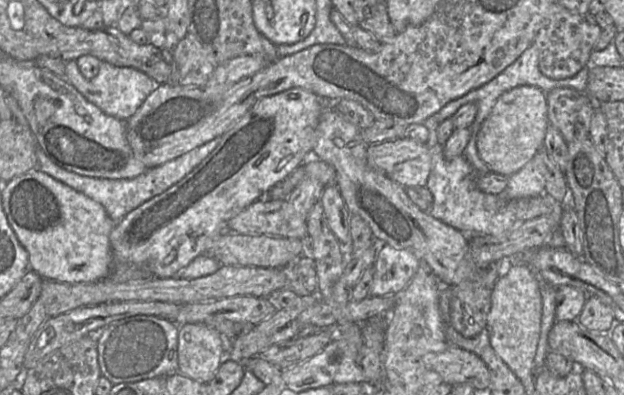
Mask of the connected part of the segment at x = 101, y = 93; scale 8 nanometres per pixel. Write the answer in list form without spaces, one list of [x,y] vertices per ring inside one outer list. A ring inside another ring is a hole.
[[[75,60],[66,61],[64,77],[78,92],[105,114],[122,121],[131,118],[145,99],[159,86],[157,81],[138,69],[117,66],[106,61],[102,61],[99,72],[91,79],[82,75]]]

